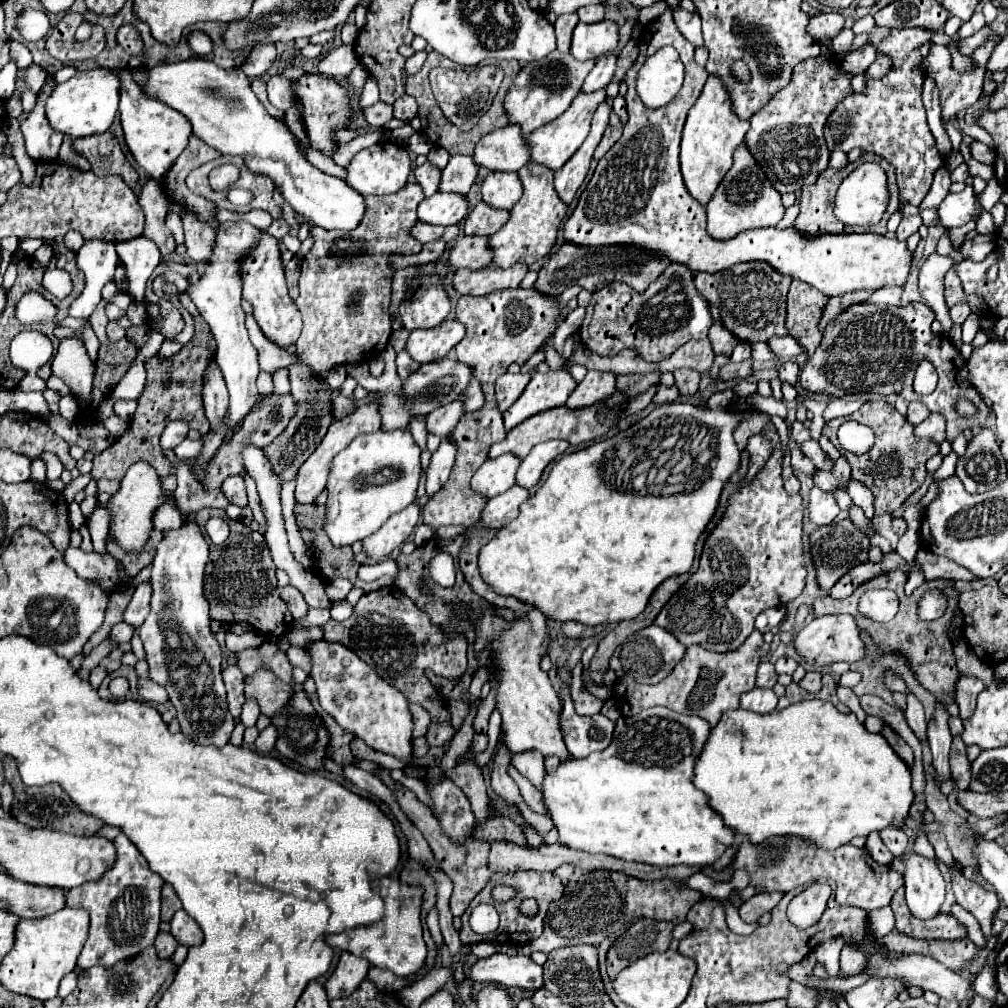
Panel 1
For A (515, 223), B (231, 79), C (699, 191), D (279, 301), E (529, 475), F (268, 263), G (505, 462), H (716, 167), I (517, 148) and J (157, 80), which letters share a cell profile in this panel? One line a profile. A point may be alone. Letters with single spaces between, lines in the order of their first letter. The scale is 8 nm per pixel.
A
B J
C H
D F
E
G
I

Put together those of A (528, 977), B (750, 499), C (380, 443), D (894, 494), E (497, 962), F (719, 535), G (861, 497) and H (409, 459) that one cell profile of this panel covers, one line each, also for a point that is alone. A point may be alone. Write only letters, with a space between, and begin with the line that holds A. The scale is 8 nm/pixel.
A E
B F
C H
D
G

